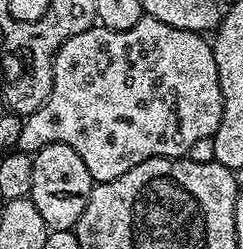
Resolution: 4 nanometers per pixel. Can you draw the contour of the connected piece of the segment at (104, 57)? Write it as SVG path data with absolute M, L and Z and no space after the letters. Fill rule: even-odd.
M147 17L140 19L134 29L106 29L105 27L94 25L74 37L70 37L58 49L58 53L52 62L52 88L50 97L33 115L27 116L22 125L22 137L18 144L19 150L35 153L42 150L46 145L61 143L70 145L82 161L86 161L86 169L90 169L90 177L93 184L114 181L114 177L122 177L122 173L130 173L134 165L142 165L142 161L151 159L178 159L189 154L188 151L199 139L211 140L212 135L218 129L222 121L222 89L218 85L218 65L214 65L214 53L212 44L199 31L187 31L186 29L174 29L174 25L166 25L157 19Z

